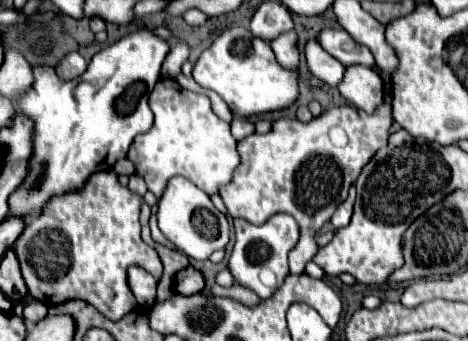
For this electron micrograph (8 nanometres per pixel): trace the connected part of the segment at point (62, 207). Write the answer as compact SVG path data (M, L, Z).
M98 171L88 177L84 187L80 191L70 191L62 195L54 195L44 207L40 215L32 215L28 219L28 227L24 229L24 235L16 241L16 255L20 261L22 277L26 281L28 293L50 305L60 305L72 299L82 299L94 305L102 315L106 315L112 321L122 319L128 311L134 307L134 295L128 287L128 267L140 265L148 269L154 277L162 275L162 261L158 253L148 247L140 237L140 205L142 197L132 193L128 187L118 183L118 175L114 171Z

